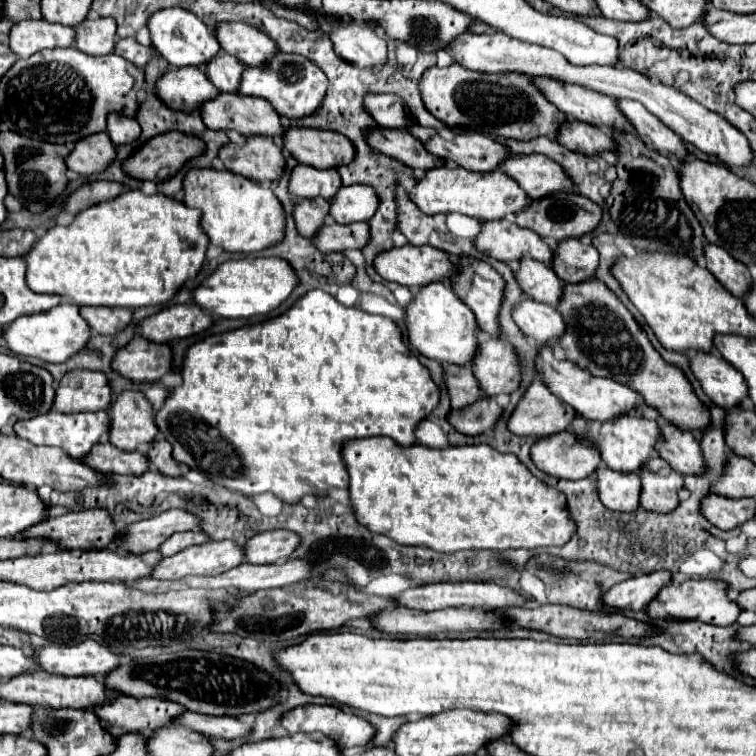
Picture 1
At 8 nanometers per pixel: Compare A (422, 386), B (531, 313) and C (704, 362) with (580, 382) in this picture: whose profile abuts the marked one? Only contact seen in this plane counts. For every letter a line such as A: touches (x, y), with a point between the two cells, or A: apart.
A: apart
B: touches (548, 342)
C: apart

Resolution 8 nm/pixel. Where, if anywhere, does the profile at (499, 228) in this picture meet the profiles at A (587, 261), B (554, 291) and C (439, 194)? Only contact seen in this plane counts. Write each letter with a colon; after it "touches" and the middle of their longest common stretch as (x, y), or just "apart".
A: touches (551, 257)
B: touches (535, 259)
C: touches (492, 220)

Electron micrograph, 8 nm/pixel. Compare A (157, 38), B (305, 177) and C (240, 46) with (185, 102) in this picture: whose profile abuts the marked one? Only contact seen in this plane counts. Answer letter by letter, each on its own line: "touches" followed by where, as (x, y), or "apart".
A: touches (186, 66)
B: apart
C: apart

